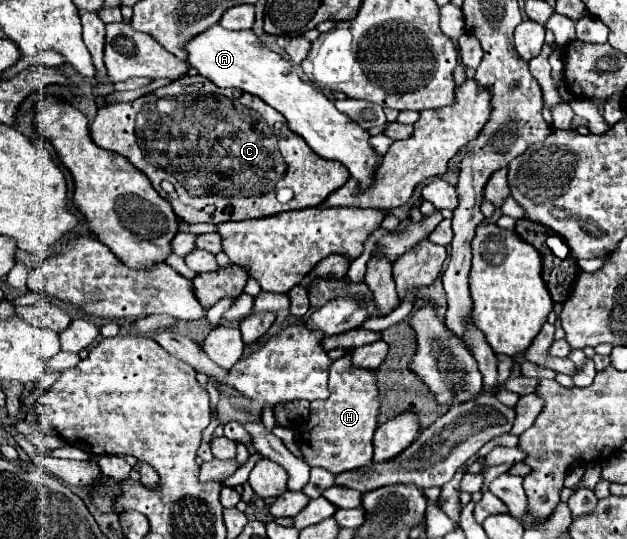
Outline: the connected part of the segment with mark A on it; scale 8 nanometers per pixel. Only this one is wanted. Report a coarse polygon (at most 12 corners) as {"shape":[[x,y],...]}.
{"shape":[[216,23],[186,45],[214,85],[260,97],[362,189],[370,135],[252,31]]}

